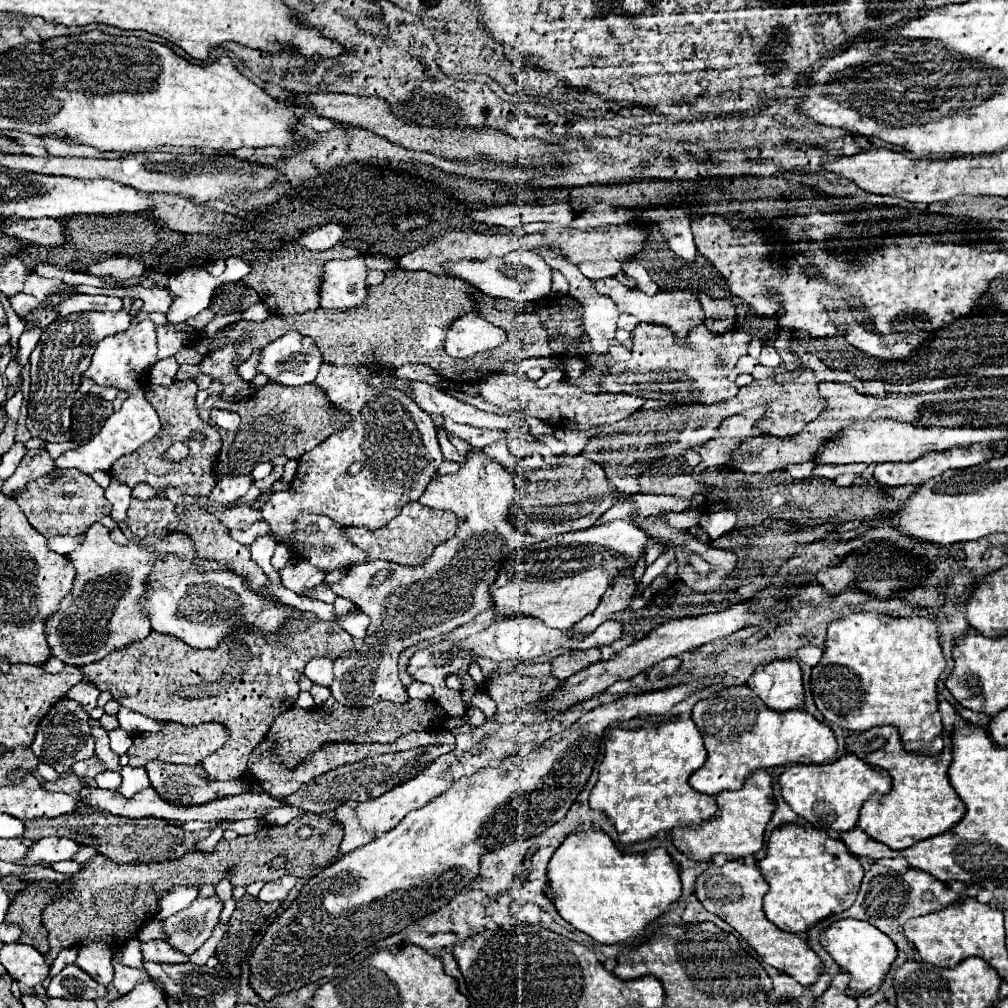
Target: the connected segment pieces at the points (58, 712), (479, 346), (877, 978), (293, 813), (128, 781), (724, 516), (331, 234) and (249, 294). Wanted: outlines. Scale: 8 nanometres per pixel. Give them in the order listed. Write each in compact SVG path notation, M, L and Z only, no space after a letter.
M62 698L60 702L56 702L50 712L44 716L44 720L38 724L36 730L36 738L32 742L32 752L38 756L40 762L50 764L50 766L66 766L70 768L76 760L84 760L84 758L92 758L94 756L94 740L92 740L92 726L88 724L90 716L88 712L82 708L80 702L70 700L70 698Z
M474 312L460 316L448 330L446 354L462 354L470 358L487 350L498 348L506 340L506 332Z
M836 920L820 934L820 942L840 964L840 968L852 976L848 984L848 996L854 996L854 998L870 996L878 992L884 976L890 972L892 962L898 956L896 944L884 932L880 932L876 926L864 920Z
M274 808L274 810L270 810L266 816L262 816L262 820L266 822L266 824L276 824L276 825L284 825L288 824L290 820L294 820L298 814L302 814L298 808Z
M124 766L122 768L122 786L118 788L118 792L122 794L122 796L134 796L136 792L140 792L140 790L144 790L144 788L148 788L150 786L150 780L148 780L148 772L146 772L146 768L142 768L142 766L138 766L138 768L134 768L134 766Z
M730 510L719 512L703 512L700 517L700 526L707 532L711 540L733 530L736 524L736 515Z
M326 224L316 232L302 234L300 238L296 238L296 246L304 250L330 250L342 242L344 242L344 230L340 224Z
M232 282L232 284L220 286L220 292L216 292L216 296L212 298L210 308L216 314L230 314L230 312L242 312L256 302L260 302L260 296L252 292L248 284Z

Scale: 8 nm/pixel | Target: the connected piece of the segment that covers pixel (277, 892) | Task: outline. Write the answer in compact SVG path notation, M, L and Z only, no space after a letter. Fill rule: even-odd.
M282 876L278 880L272 880L268 884L264 884L264 888L260 890L258 898L262 902L272 902L272 900L286 900L286 896L290 894L290 890L296 886L298 878L296 876Z

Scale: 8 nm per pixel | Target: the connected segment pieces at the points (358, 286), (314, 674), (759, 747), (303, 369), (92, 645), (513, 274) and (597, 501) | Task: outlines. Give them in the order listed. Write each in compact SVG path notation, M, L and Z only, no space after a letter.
M362 256L352 260L332 260L324 266L320 304L328 310L360 308L368 298L368 268Z
M316 658L312 660L304 674L314 682L314 684L322 684L322 686L330 686L332 684L332 660L324 660L324 658Z
M754 694L700 700L692 710L692 720L704 738L708 758L688 782L694 790L708 796L716 796L724 790L738 790L756 770L786 764L826 764L836 756L836 736L826 724L818 722L806 710L770 710Z
M288 332L262 350L258 372L280 384L300 386L314 382L322 364L320 348L300 332Z
M92 524L86 532L84 544L68 556L76 568L74 588L62 600L56 616L48 620L48 644L52 648L52 656L66 664L84 666L102 660L116 648L146 638L152 632L152 620L148 620L148 614L144 612L148 580L158 562L156 556L164 554L176 554L204 572L230 570L222 562L200 558L196 554L194 540L184 532L174 530L162 536L148 534L138 542L130 540L120 546L110 538L110 530L104 524Z
M514 250L508 256L488 256L484 260L450 260L444 264L444 276L448 278L460 278L482 292L494 296L494 298L510 298L520 304L542 300L550 294L552 286L552 270L550 266L534 252L530 250Z
M576 458L570 464L552 470L536 470L528 476L526 494L516 496L516 508L520 508L522 516L514 516L514 524L524 534L536 536L536 540L546 540L550 536L558 536L564 532L586 530L608 508L614 506L614 490L616 488L606 478L604 470L590 460Z

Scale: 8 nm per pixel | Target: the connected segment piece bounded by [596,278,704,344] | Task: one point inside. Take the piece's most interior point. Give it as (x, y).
(679, 310)

